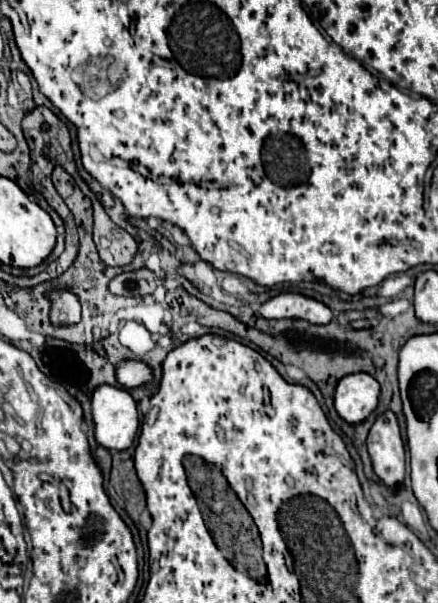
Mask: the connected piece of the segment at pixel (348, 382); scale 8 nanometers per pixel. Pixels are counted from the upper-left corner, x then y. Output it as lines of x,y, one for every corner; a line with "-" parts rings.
365,372
345,376
335,390
335,410
349,424
363,422
377,408
377,402
379,382

